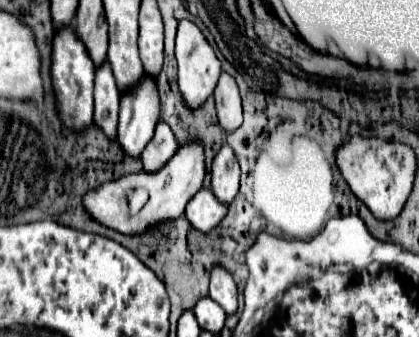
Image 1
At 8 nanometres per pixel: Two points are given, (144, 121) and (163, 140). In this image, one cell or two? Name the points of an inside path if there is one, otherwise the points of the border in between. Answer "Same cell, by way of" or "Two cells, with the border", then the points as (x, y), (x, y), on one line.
Two cells, with the border (140, 159), (141, 154), (145, 149), (145, 146), (149, 143), (149, 140), (154, 136), (154, 131), (157, 127), (159, 120)

